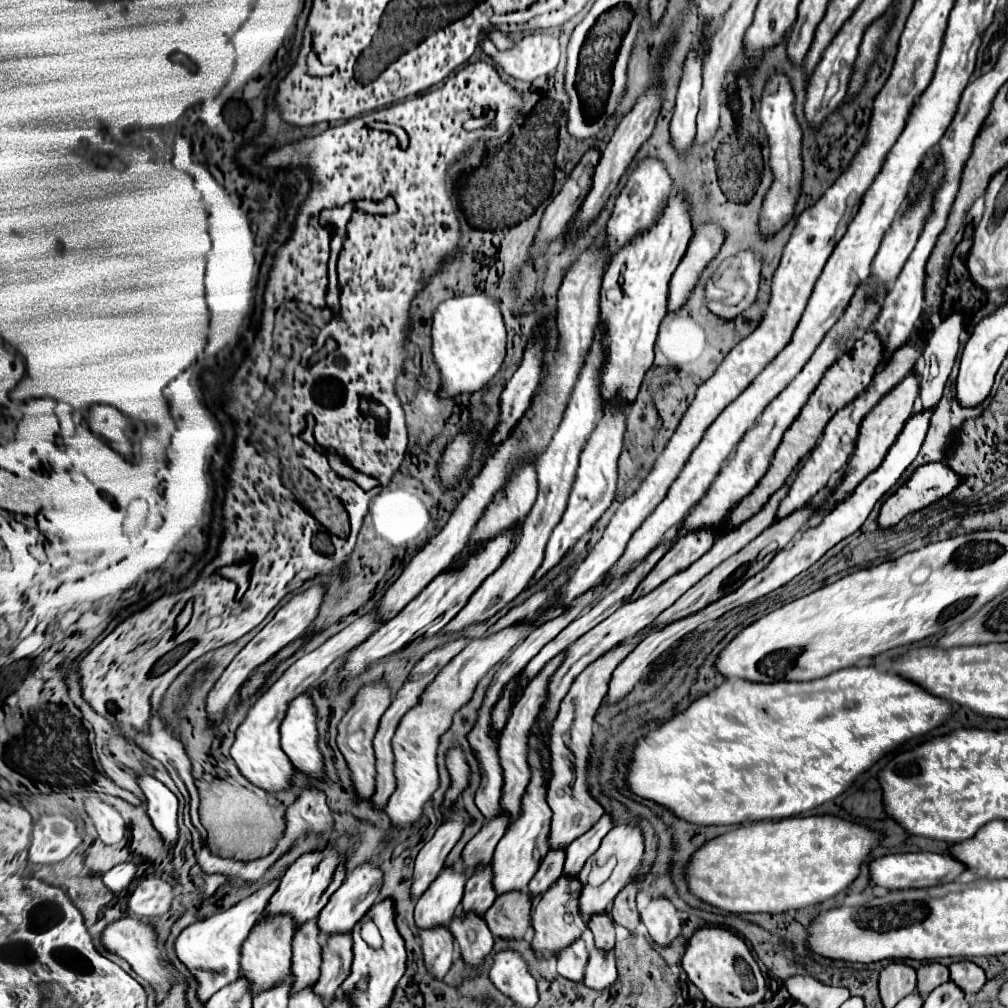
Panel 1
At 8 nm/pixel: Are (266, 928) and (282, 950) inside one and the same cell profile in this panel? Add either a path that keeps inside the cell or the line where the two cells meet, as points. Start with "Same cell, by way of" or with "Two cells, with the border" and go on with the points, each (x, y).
Same cell, by way of (271, 940)

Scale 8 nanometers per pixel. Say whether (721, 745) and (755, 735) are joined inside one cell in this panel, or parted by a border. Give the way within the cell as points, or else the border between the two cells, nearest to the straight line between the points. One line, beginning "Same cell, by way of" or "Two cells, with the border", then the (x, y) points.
Same cell, by way of (725, 753), (755, 755)

